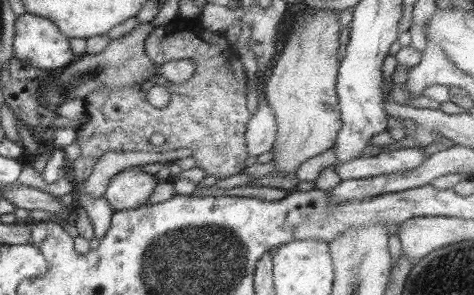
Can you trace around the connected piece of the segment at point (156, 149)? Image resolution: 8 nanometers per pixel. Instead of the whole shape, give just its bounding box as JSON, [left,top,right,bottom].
[69,18,251,182]

